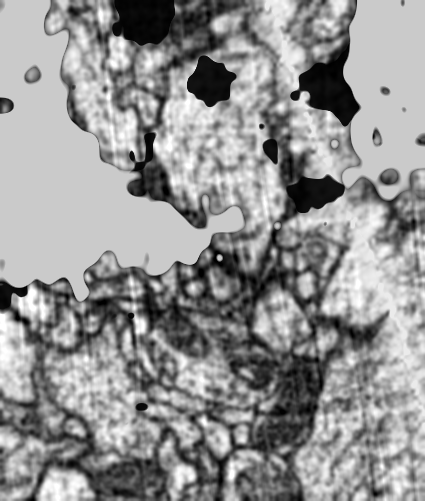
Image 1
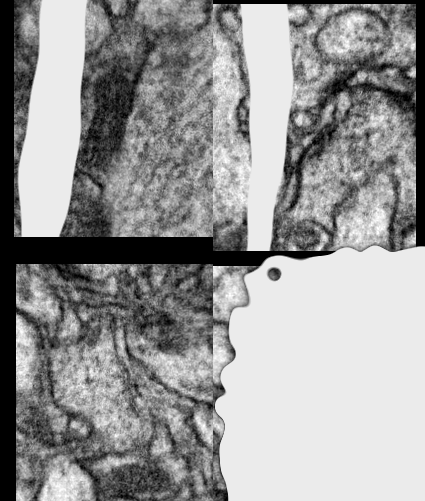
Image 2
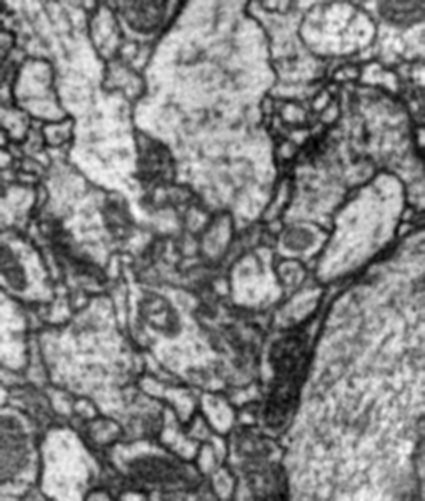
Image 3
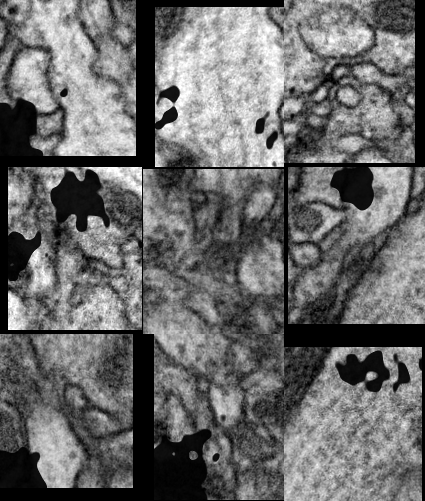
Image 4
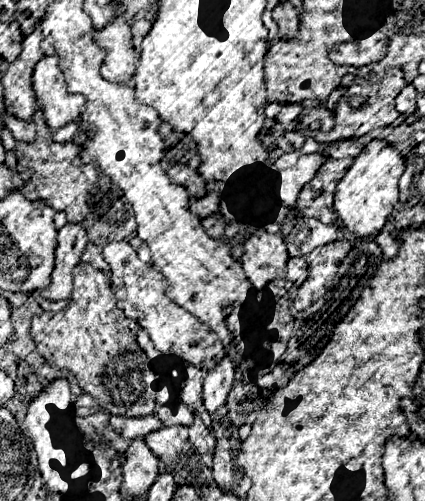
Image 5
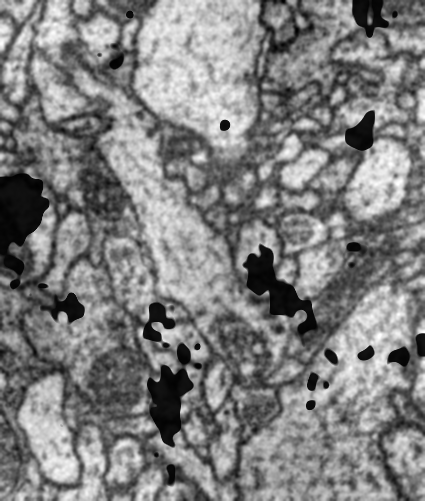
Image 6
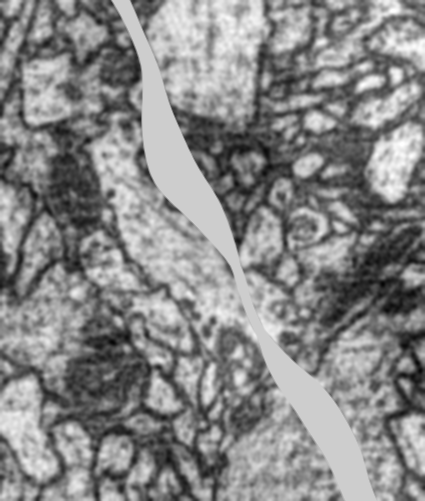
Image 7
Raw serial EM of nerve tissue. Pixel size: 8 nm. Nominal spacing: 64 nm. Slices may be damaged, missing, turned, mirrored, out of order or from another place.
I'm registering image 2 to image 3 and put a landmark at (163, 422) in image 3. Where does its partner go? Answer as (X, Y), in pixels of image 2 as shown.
(153, 433)

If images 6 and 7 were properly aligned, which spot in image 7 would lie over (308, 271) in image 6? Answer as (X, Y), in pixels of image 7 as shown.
(315, 268)

